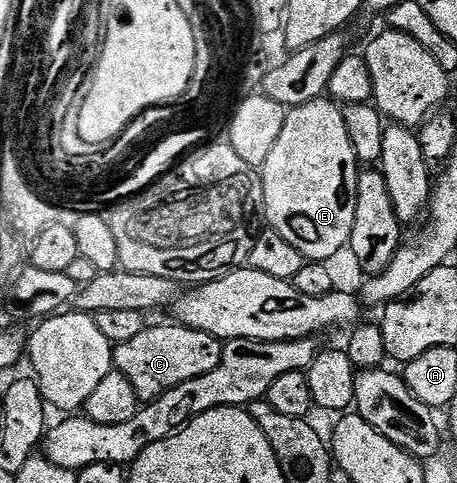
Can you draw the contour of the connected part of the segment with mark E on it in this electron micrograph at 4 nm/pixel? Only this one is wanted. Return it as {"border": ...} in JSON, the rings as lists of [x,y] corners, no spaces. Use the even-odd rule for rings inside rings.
{"border":[[[323,97],[307,103],[291,106],[286,113],[284,129],[280,129],[280,137],[276,145],[272,145],[272,153],[268,153],[268,161],[260,169],[262,181],[262,205],[265,218],[270,219],[269,226],[284,241],[290,242],[308,261],[330,261],[333,255],[347,250],[352,221],[356,221],[356,181],[360,164],[352,149],[352,141],[348,141],[348,129],[344,125],[342,107]]]}

